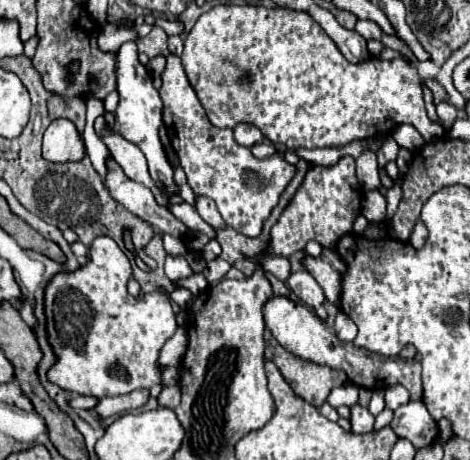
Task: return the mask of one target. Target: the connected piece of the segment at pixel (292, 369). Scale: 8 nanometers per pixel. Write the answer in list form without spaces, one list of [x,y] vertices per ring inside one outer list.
[[[265,330],[265,360],[271,360],[293,392],[313,406],[321,406],[331,388],[347,382],[347,376],[341,370],[309,362],[287,352],[269,330]]]

